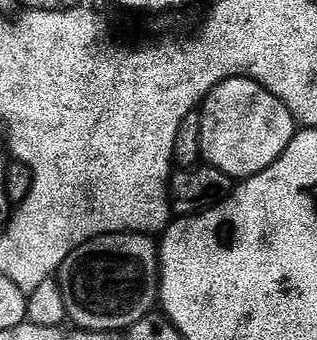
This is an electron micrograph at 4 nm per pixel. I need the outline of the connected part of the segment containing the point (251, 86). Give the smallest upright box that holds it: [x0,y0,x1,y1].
[199,78,295,180]

